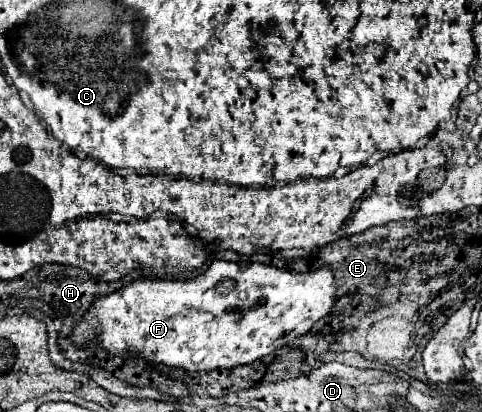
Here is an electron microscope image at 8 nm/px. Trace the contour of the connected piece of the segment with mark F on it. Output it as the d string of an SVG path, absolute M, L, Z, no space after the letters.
M212 260L208 270L196 278L142 278L110 296L98 298L86 312L84 320L74 328L72 340L78 346L100 342L112 354L134 350L148 362L180 366L184 370L232 368L238 364L252 364L258 358L274 354L282 346L292 346L296 338L310 332L320 318L328 316L334 304L336 282L330 266L322 266L320 270L306 274L294 274L260 262L250 262L244 266L226 260Z

